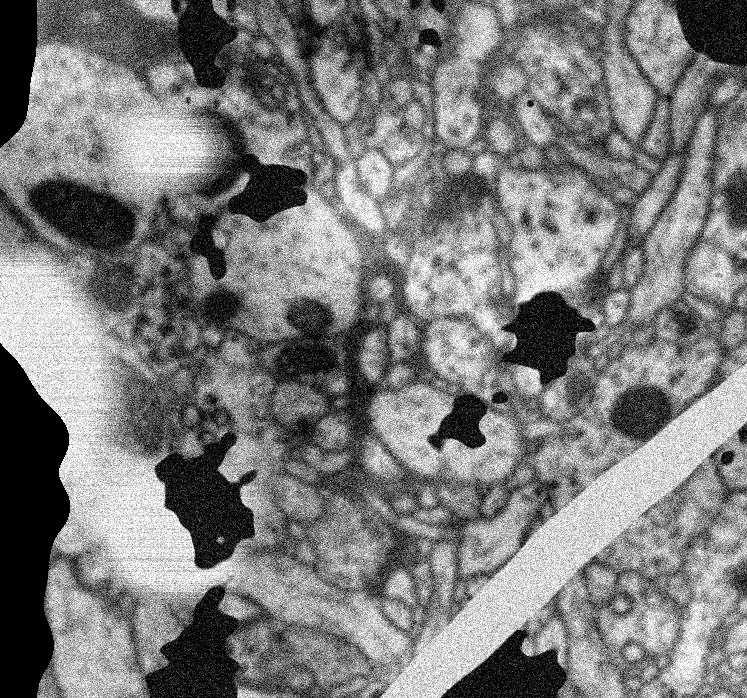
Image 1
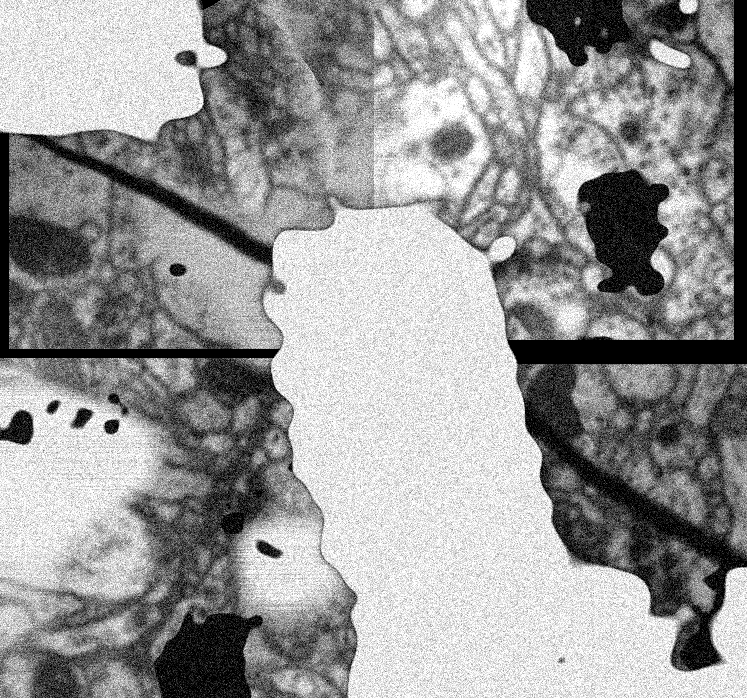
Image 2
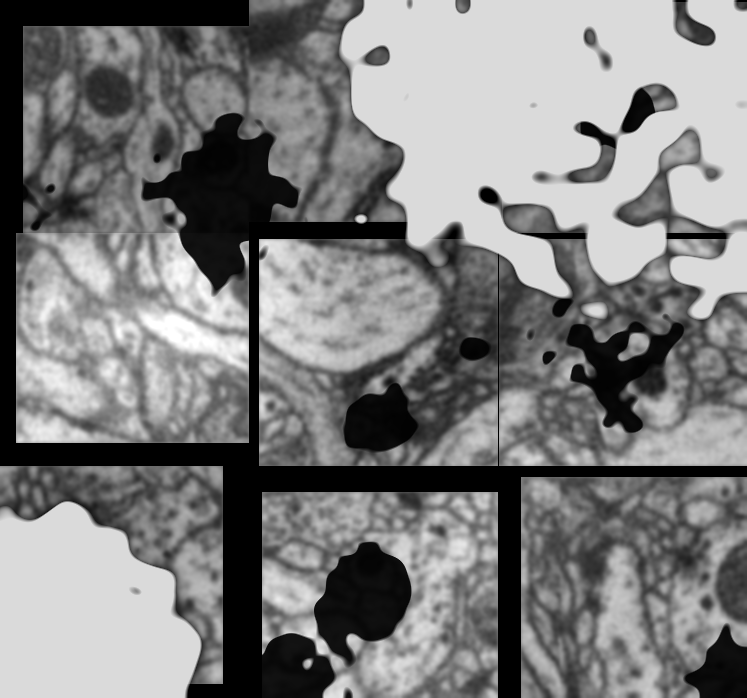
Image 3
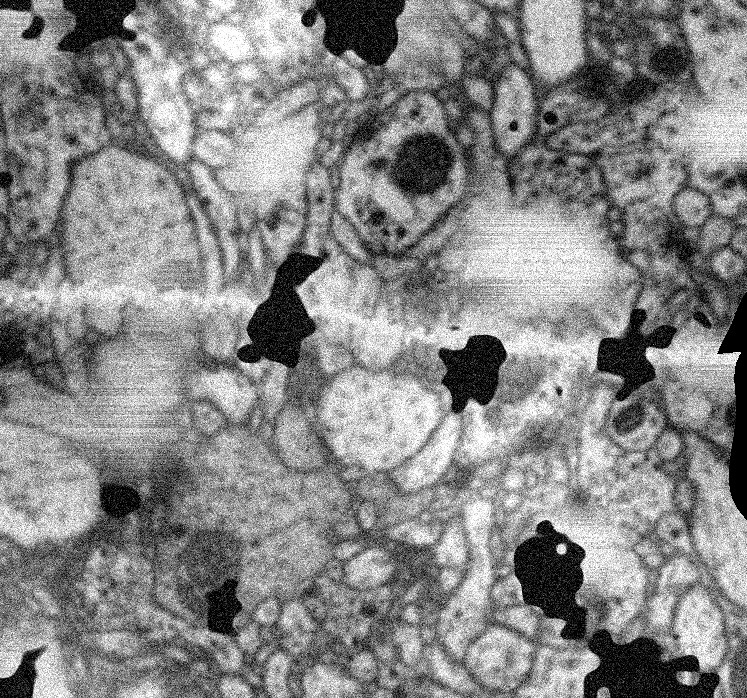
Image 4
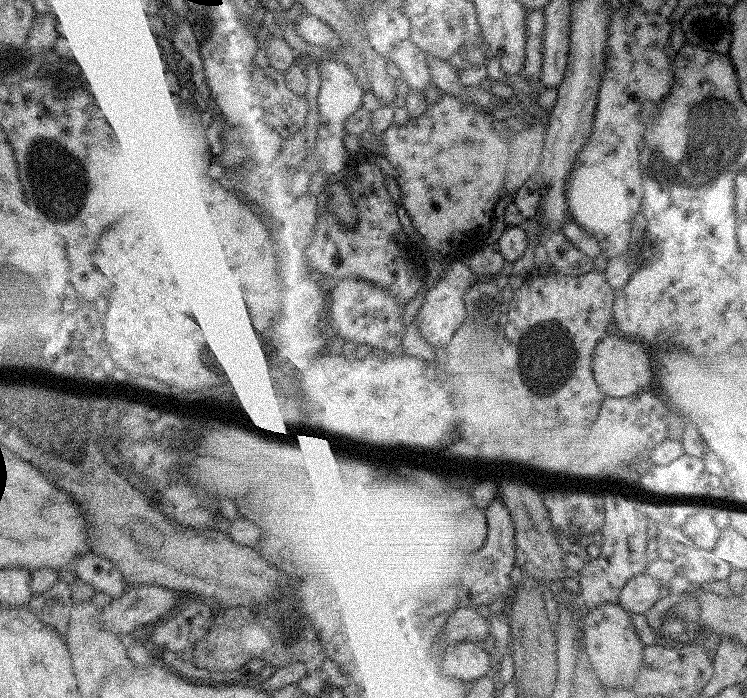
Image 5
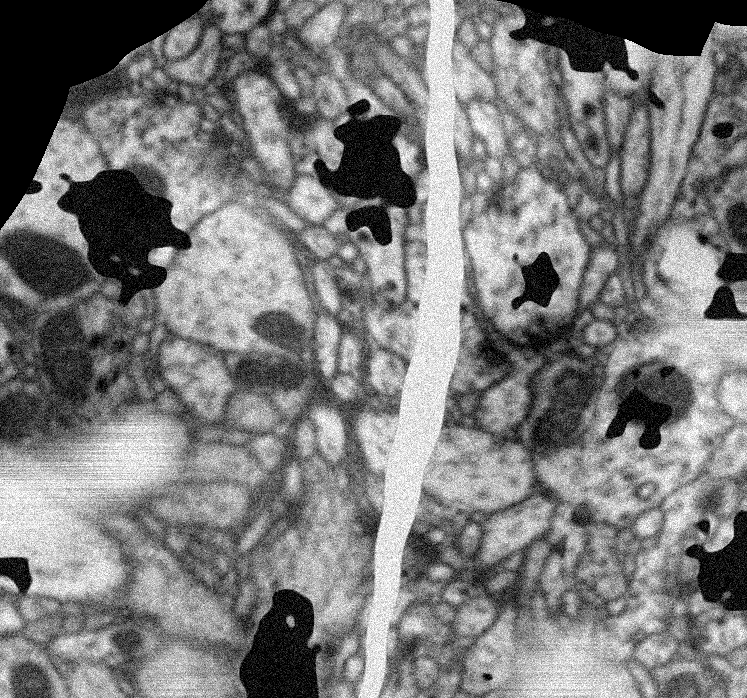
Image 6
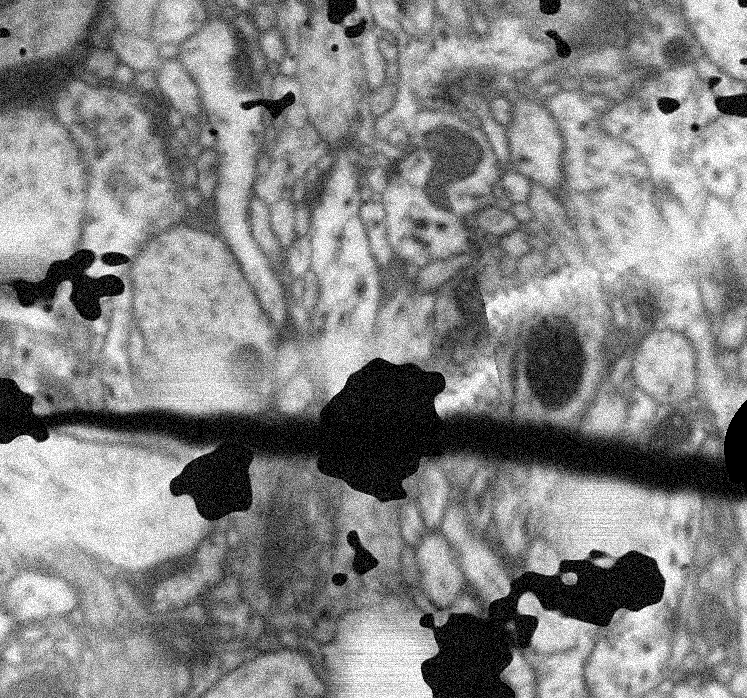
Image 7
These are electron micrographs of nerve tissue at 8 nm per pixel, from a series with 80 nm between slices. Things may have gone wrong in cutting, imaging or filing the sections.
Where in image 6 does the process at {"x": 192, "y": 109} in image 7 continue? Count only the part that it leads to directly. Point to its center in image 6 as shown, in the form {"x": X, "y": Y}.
{"x": 200, "y": 69}

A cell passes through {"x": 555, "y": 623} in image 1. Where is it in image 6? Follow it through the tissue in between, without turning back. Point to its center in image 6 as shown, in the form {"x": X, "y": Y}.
{"x": 488, "y": 666}

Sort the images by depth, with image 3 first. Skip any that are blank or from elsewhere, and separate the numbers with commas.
3, 7, 4, 2, 6, 5, 1

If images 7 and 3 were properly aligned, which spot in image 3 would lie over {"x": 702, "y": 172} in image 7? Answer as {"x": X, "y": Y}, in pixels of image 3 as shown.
{"x": 186, "y": 589}

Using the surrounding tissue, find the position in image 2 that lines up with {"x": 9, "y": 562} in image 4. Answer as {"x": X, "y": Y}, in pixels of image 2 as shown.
{"x": 87, "y": 627}

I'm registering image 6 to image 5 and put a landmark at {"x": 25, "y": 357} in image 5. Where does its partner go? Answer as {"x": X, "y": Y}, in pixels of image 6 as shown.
{"x": 65, "y": 335}

